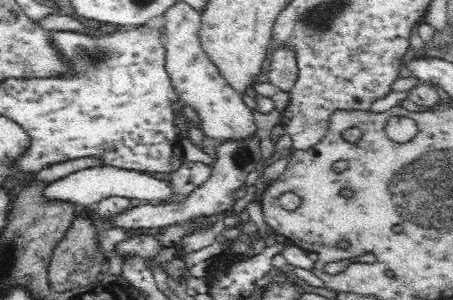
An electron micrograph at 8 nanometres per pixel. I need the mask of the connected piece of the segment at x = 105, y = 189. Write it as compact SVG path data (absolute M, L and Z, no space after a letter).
M114 166L80 170L76 174L48 183L48 188L46 188L46 198L69 201L84 208L102 204L108 198L128 198L129 200L136 199L145 203L156 204L168 201L172 194L168 181L159 180L148 173L125 170Z

